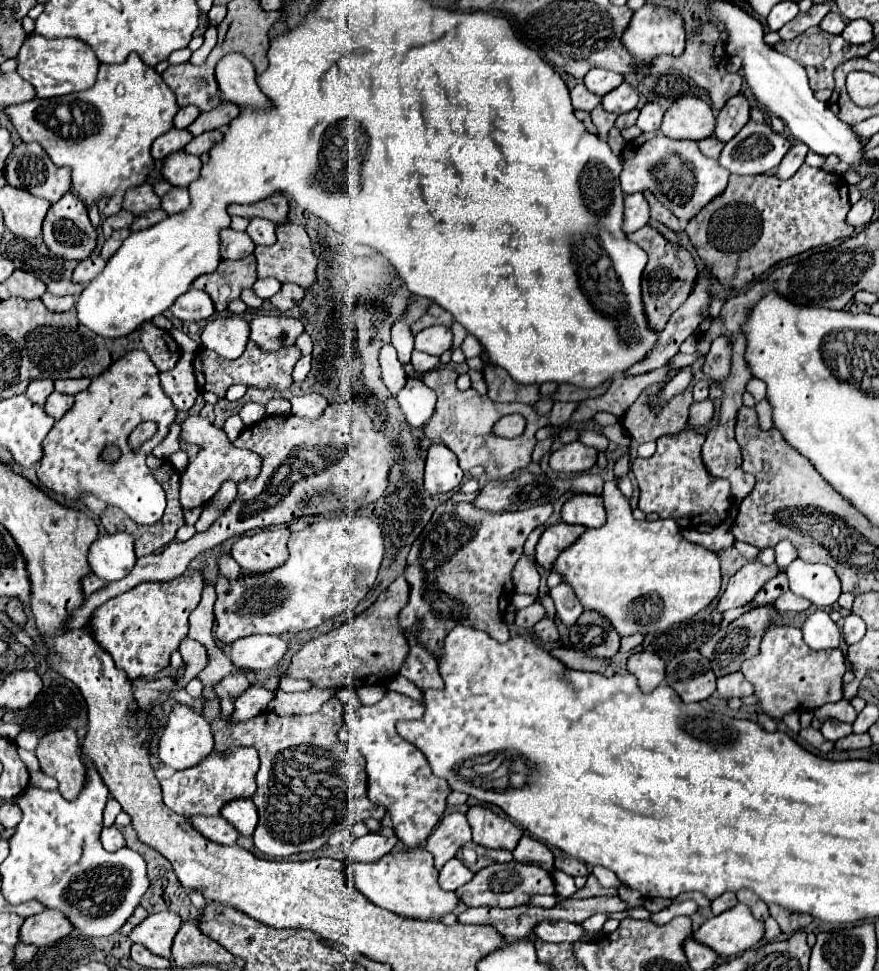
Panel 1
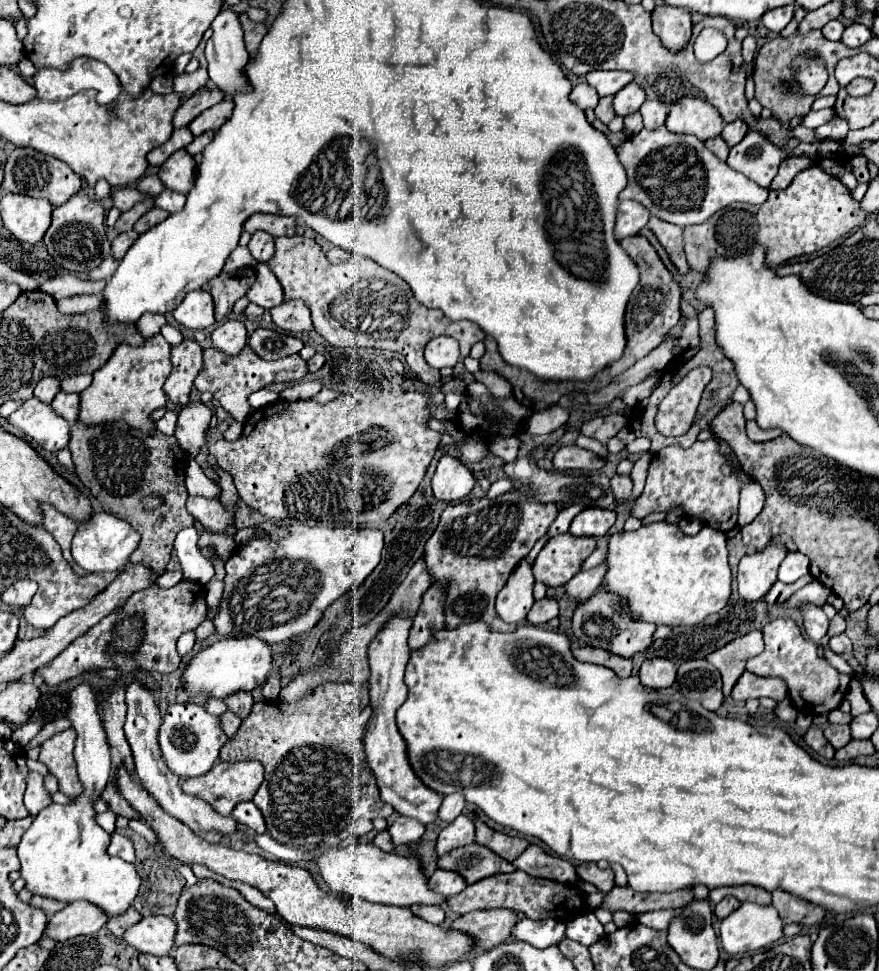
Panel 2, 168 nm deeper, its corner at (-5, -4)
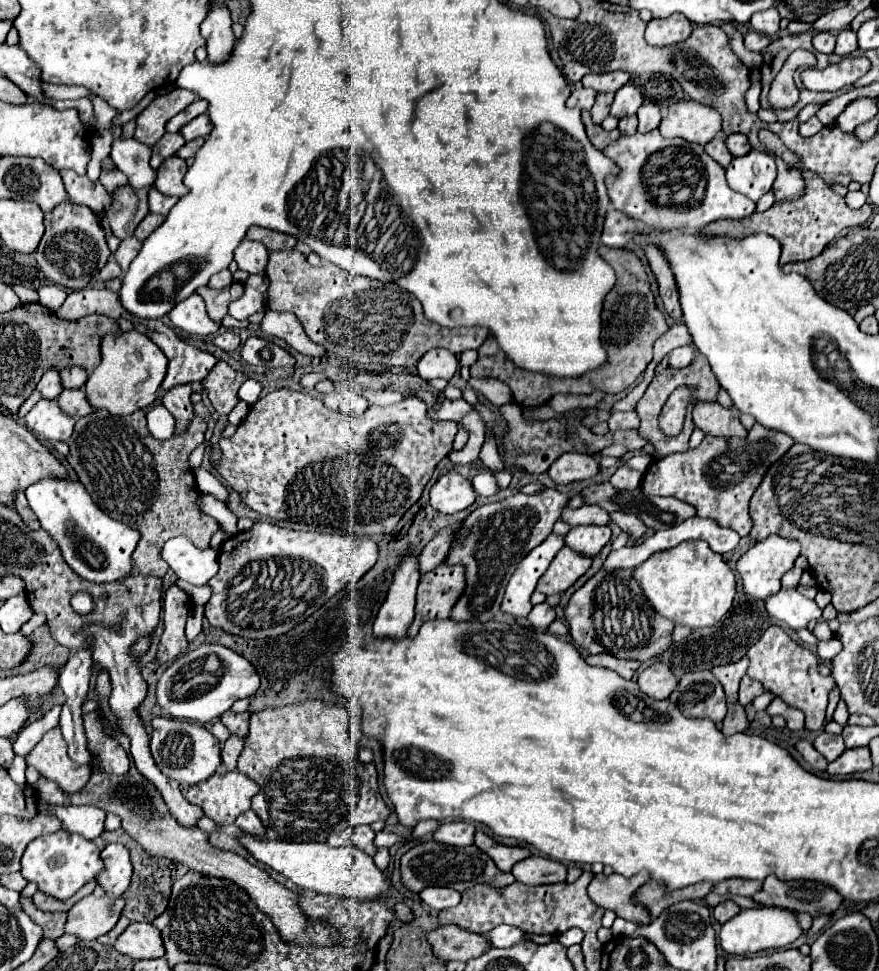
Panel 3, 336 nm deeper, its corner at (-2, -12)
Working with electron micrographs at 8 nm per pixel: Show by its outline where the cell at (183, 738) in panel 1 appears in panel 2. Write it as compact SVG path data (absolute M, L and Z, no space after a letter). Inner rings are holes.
M172 704L166 716L162 718L158 734L158 742L166 764L180 778L200 776L208 772L212 764L218 760L218 752L226 744L226 740L226 734L218 726L218 716L210 716L198 704Z

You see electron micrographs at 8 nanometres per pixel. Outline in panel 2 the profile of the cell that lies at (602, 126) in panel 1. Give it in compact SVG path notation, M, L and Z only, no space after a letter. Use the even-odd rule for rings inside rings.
M606 96L606 98L600 98L598 106L596 106L596 118L602 122L602 124L610 124L610 120L616 116L614 108L612 108L612 96Z

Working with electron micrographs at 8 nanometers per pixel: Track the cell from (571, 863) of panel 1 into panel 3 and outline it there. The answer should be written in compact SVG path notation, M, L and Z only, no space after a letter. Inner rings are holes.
M639 872L637 876L625 878L621 874L597 874L593 882L589 884L589 898L605 908L613 910L619 918L637 922L637 924L649 924L651 916L647 908L641 908L641 904L633 904L633 892L641 888L649 880L649 872Z

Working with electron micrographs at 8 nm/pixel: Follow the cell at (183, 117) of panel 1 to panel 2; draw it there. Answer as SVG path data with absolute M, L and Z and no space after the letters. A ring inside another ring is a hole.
M212 86L204 94L196 94L192 98L186 98L182 106L174 114L174 128L184 128L188 126L196 116L200 116L206 108L218 104L224 98L224 92L220 92L216 86Z

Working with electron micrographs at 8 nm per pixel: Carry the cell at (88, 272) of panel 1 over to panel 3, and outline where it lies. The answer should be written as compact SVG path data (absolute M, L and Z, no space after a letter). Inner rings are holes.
M113 256L109 258L109 262L105 264L105 268L99 272L99 278L101 280L113 280L113 278L119 278L123 272L121 272L121 266L113 260Z

